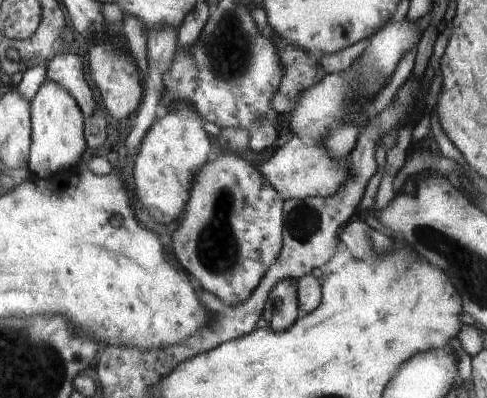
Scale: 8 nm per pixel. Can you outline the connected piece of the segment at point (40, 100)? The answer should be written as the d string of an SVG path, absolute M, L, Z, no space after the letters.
M45 82L32 100L33 144L29 170L39 178L52 178L60 172L75 169L89 148L86 136L88 117L77 98L57 82Z

